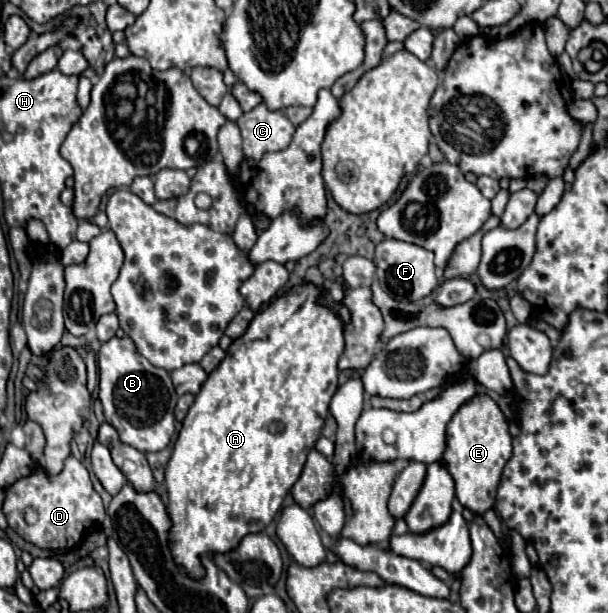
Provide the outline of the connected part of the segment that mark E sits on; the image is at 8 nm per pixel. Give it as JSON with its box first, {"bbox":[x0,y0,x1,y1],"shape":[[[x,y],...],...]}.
{"bbox":[442,391,512,515],"shape":[[[480,391],[454,413],[446,429],[446,439],[448,447],[442,463],[448,467],[448,473],[456,483],[456,497],[472,513],[482,515],[492,509],[502,469],[512,457],[512,437],[504,413],[488,393]]]}

